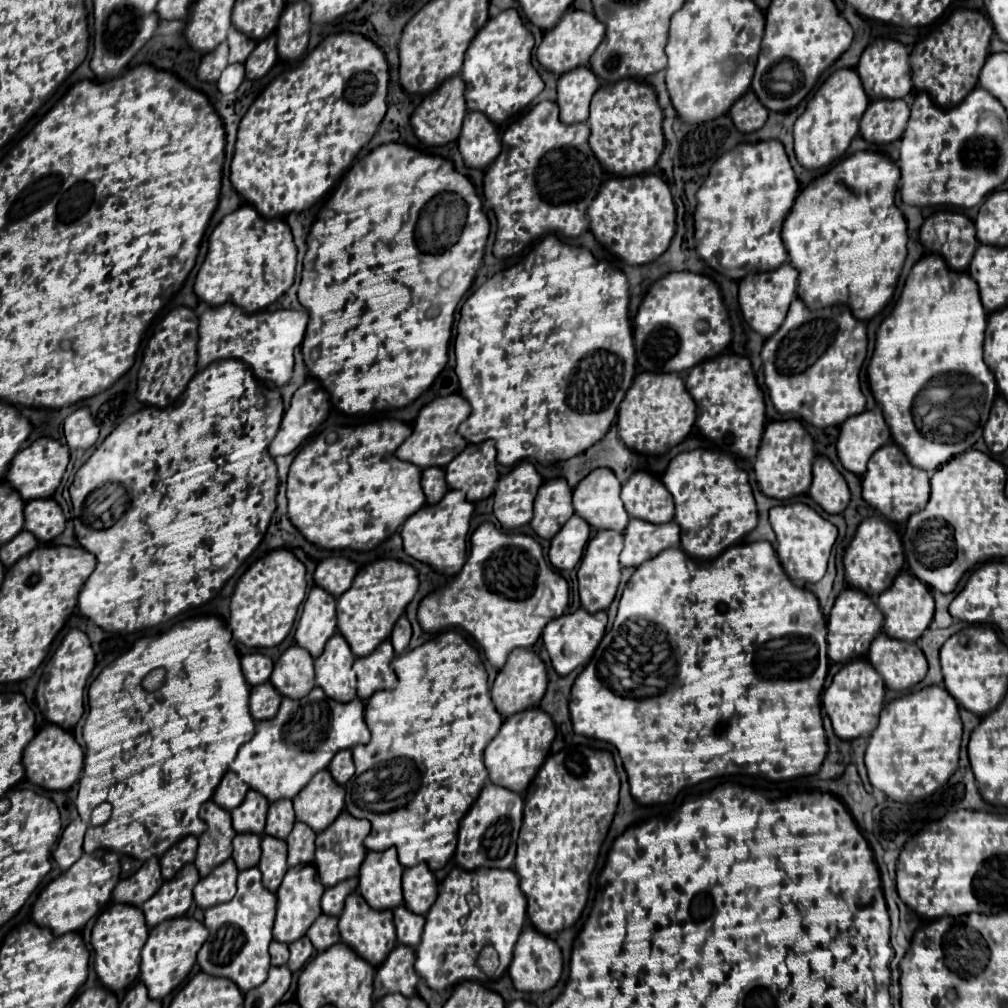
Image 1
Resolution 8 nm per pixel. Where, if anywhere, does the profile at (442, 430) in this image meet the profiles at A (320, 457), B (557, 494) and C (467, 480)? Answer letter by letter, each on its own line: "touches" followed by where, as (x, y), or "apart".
A: touches (406, 460)
B: apart
C: touches (455, 455)

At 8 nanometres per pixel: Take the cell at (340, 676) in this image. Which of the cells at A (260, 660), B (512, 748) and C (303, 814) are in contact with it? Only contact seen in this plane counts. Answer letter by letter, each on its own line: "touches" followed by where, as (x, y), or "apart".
A: apart
B: apart
C: apart

